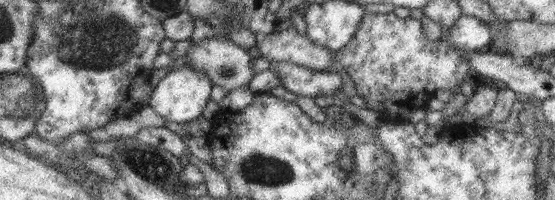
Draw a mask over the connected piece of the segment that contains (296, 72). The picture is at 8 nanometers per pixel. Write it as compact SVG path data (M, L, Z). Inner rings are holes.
M272 61L269 69L280 78L283 88L296 96L333 96L335 88L341 89L341 76L336 72L311 70L285 61Z

